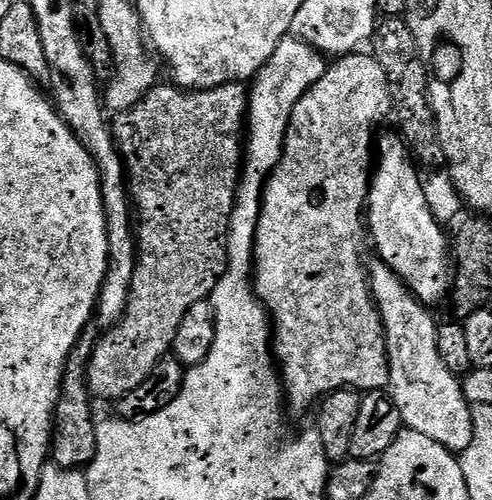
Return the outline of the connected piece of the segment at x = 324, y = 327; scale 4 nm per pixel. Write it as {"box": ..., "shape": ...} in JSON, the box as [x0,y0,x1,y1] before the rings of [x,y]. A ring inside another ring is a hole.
{"box":[254,53,393,411],"shape":[[[349,53],[341,55],[329,66],[328,72],[324,74],[315,84],[306,92],[306,94],[300,98],[298,105],[294,109],[292,114],[292,120],[288,126],[288,132],[284,138],[284,155],[280,158],[280,164],[276,170],[269,175],[267,183],[264,185],[264,195],[260,200],[260,216],[258,217],[258,229],[256,230],[256,246],[254,248],[254,286],[256,289],[256,296],[260,298],[261,303],[264,304],[265,311],[268,312],[271,323],[271,330],[274,332],[274,358],[278,364],[278,370],[280,372],[280,378],[282,380],[282,386],[284,394],[286,396],[286,403],[289,408],[292,407],[296,411],[304,411],[307,407],[315,408],[317,404],[323,400],[324,396],[332,394],[333,391],[343,391],[345,389],[355,389],[361,393],[367,393],[370,391],[383,390],[387,388],[389,381],[389,359],[387,351],[387,343],[385,337],[384,323],[380,312],[375,305],[373,294],[371,292],[371,285],[369,283],[369,274],[367,266],[364,267],[364,259],[362,253],[364,251],[364,239],[366,243],[366,204],[368,201],[368,184],[370,182],[370,172],[374,167],[374,135],[372,139],[372,127],[376,127],[384,118],[389,117],[390,112],[393,110],[393,103],[391,99],[390,89],[388,88],[387,75],[383,71],[382,65],[376,60],[372,53],[366,53],[366,55],[360,55],[364,53]]]}

